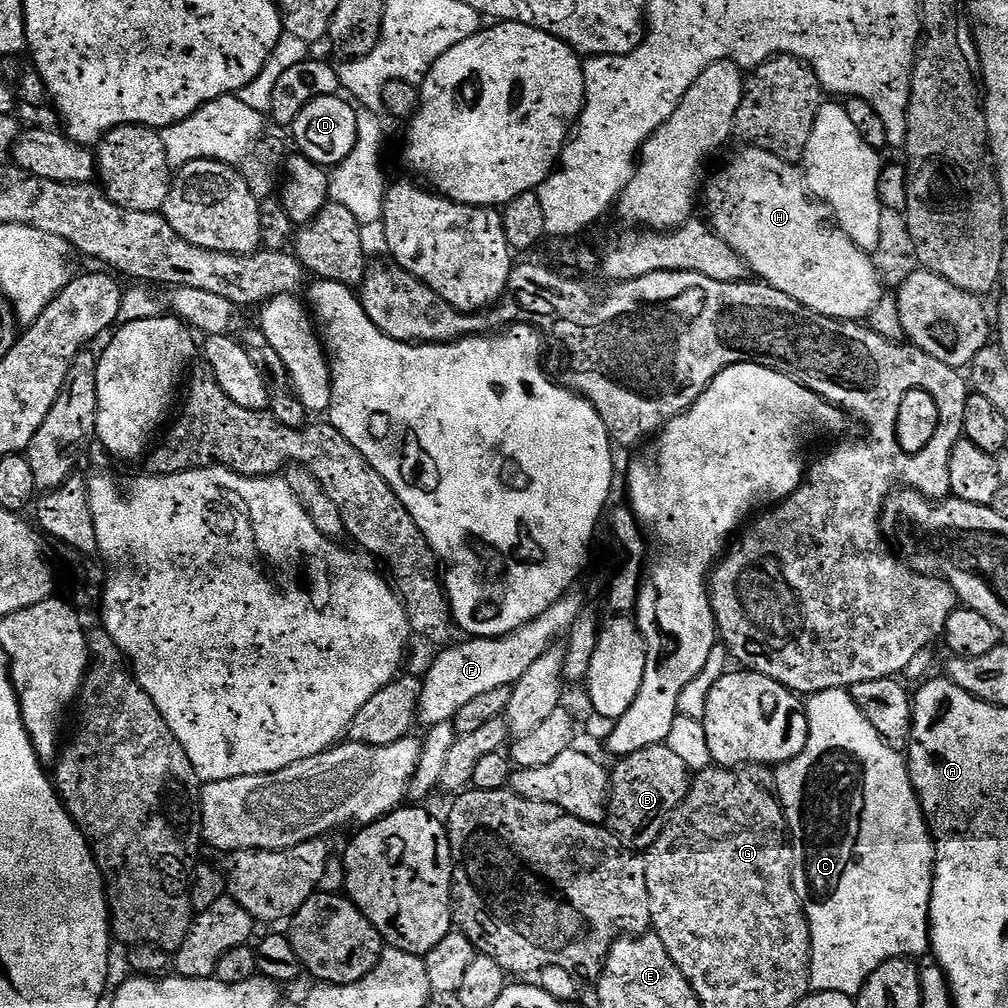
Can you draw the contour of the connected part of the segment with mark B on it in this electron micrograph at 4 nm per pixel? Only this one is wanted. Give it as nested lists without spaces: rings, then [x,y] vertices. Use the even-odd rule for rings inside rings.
[[[667,743],[646,746],[646,750],[638,750],[629,756],[621,756],[615,761],[616,769],[610,772],[610,791],[608,793],[608,806],[606,809],[606,824],[616,833],[618,839],[624,841],[633,850],[647,850],[662,834],[666,822],[672,812],[684,801],[690,783],[690,769],[674,750],[670,750]]]

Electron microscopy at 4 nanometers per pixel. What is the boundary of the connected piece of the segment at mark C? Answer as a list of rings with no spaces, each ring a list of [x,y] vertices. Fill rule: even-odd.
[[[831,688],[830,690],[813,692],[807,697],[806,707],[808,709],[808,737],[806,738],[806,746],[802,750],[802,754],[798,754],[792,760],[787,760],[775,769],[776,795],[780,798],[780,805],[784,807],[784,819],[788,821],[788,830],[792,849],[794,850],[794,886],[798,890],[798,898],[804,903],[804,913],[808,916],[808,925],[810,926],[810,934],[812,935],[812,961],[810,962],[811,991],[813,993],[837,992],[838,994],[846,994],[855,998],[860,995],[862,986],[870,978],[870,974],[874,974],[874,970],[878,970],[878,966],[882,966],[882,962],[897,958],[920,958],[929,951],[930,929],[928,926],[928,915],[930,914],[930,898],[932,897],[932,877],[936,874],[936,844],[932,840],[932,833],[928,830],[928,821],[924,819],[924,811],[920,809],[920,799],[916,797],[916,791],[908,773],[907,759],[901,753],[899,756],[896,753],[899,751],[893,745],[887,744],[878,734],[878,730],[874,730],[874,726],[870,726],[870,722],[866,722],[866,714],[862,714],[862,710],[858,710],[858,706],[852,700],[851,691],[843,688]]]

